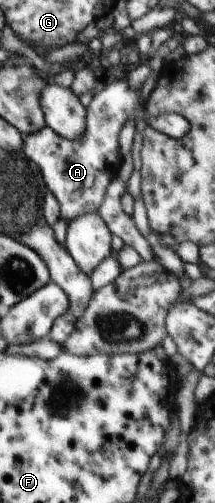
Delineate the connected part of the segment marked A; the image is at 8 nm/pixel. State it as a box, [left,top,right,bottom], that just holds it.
[22,79,188,223]

